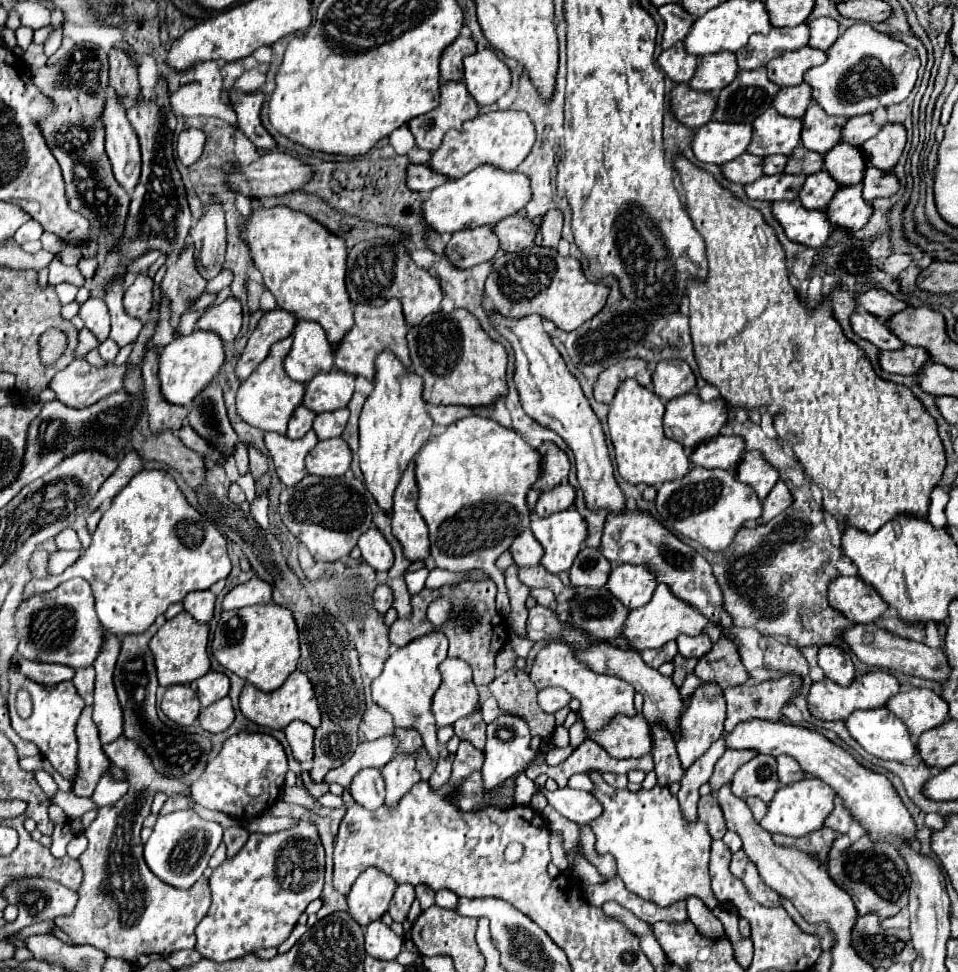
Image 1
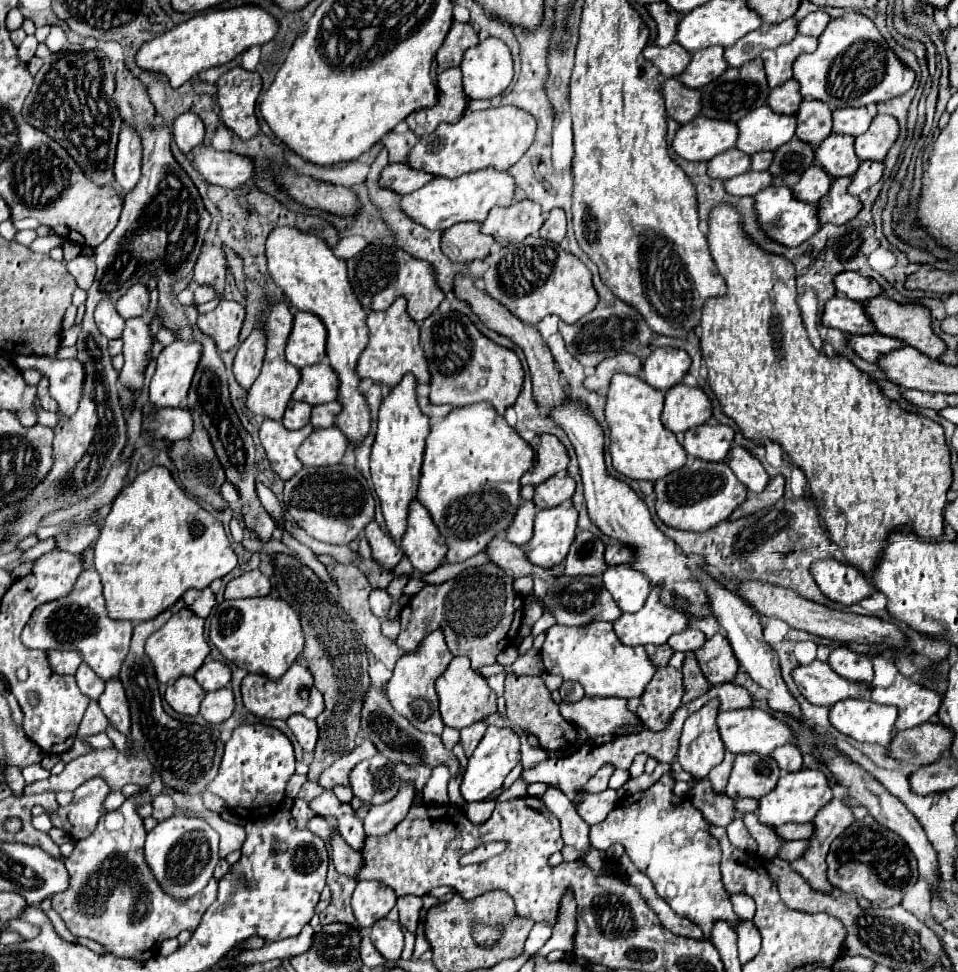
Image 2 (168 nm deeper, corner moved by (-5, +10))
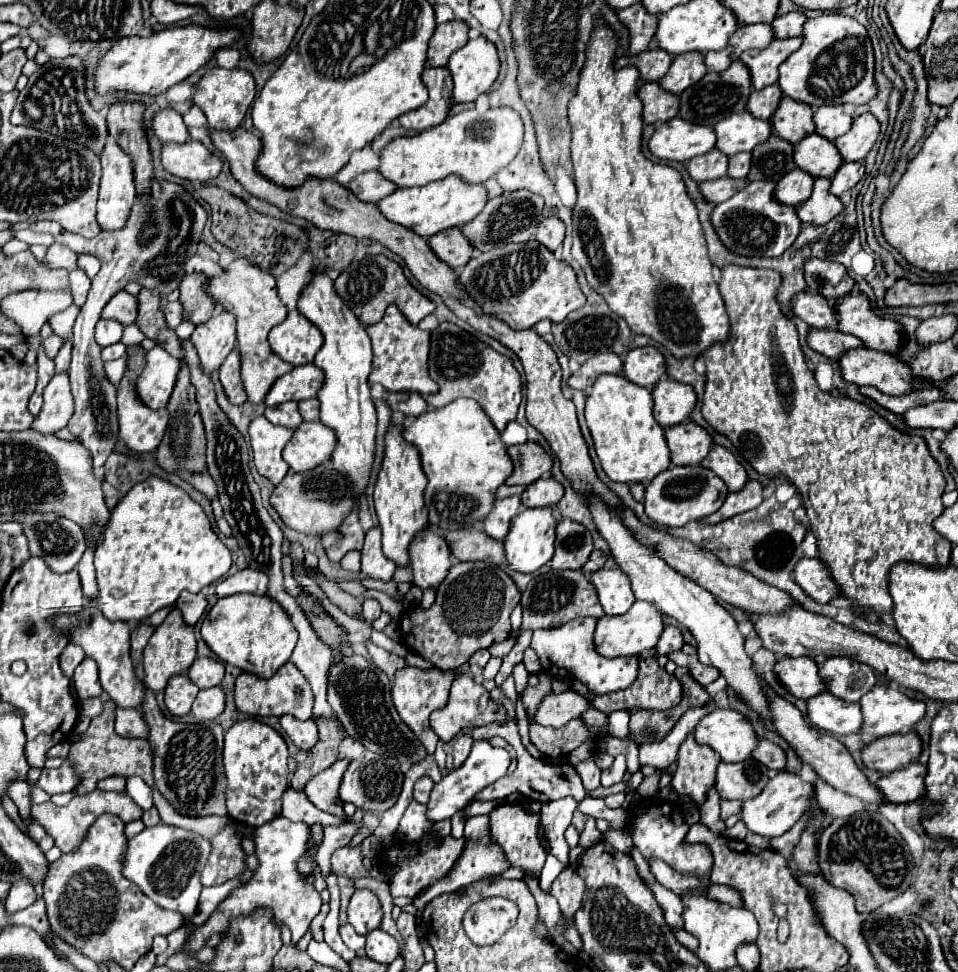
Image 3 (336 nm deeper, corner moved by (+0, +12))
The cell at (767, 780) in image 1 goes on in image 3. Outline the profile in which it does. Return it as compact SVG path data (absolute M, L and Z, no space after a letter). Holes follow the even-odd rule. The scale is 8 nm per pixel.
M749 757L741 763L721 761L717 767L715 787L721 799L747 801L751 797L757 797L767 785L767 781L769 781L767 767L757 759Z

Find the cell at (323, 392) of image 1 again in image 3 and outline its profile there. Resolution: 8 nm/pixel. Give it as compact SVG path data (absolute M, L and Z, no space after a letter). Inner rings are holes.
M313 363L301 365L275 381L265 399L265 405L275 407L285 401L313 399L319 395L321 387L323 387L323 371Z

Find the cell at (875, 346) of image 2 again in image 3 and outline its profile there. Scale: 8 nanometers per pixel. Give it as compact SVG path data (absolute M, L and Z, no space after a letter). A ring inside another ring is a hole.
M811 329L807 341L809 341L811 349L815 349L817 353L821 353L821 355L825 355L829 359L839 359L843 353L863 347L863 341L859 337L837 331L837 329L835 331Z

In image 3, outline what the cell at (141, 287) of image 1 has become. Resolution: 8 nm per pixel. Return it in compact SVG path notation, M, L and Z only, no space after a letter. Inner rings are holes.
M119 291L117 295L111 297L107 307L103 309L103 317L105 319L115 319L121 325L129 325L129 323L135 321L137 309L139 309L137 297L127 293L127 291Z

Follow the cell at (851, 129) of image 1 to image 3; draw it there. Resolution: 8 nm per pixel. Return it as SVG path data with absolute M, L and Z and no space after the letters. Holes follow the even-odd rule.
M841 105L819 107L819 109L815 109L815 125L817 125L817 133L821 137L833 141L839 135L833 135L833 133L829 135L829 131L843 131L843 135L845 135L853 125L853 117L847 115Z

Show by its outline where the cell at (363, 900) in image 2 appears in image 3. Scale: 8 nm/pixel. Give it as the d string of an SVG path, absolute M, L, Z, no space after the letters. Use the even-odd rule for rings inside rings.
M357 889L349 901L347 917L359 935L367 935L375 927L379 927L383 909L377 895L373 895L369 889Z

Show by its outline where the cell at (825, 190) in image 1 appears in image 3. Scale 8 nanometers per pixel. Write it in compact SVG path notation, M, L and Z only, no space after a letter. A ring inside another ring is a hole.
M793 169L791 173L787 173L775 187L775 195L781 203L785 205L799 205L803 201L807 201L811 197L813 191L813 183L815 179L803 171L803 169Z

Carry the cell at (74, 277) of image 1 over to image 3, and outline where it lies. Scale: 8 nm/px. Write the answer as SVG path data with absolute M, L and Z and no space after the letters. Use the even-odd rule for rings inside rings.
M75 267L69 273L69 283L71 283L71 293L73 293L73 303L75 305L83 305L87 299L87 291L91 287L91 279L87 277L87 273L81 267Z

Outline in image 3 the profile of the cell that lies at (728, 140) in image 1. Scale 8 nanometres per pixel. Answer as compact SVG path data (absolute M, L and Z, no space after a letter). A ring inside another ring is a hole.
M675 117L655 129L649 139L649 149L663 161L689 161L715 149L715 137L713 127Z

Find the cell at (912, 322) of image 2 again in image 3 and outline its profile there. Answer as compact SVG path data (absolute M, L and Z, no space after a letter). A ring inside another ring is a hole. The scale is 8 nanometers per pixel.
M853 291L851 295L845 295L835 303L835 309L839 311L839 331L859 337L869 349L887 353L901 351L901 323L875 315L865 293Z

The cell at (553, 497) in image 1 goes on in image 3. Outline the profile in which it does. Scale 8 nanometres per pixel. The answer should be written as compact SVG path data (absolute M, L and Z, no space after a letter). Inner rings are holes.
M553 477L549 479L537 479L535 483L527 485L521 501L525 507L553 507L561 501L563 497L563 485L559 481L555 481Z

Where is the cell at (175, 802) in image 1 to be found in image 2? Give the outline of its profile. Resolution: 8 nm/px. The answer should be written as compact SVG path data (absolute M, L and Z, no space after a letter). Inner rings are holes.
M154 797L152 807L154 807L152 817L156 821L164 821L164 819L172 817L172 813L174 813L174 803L172 803L170 797Z

